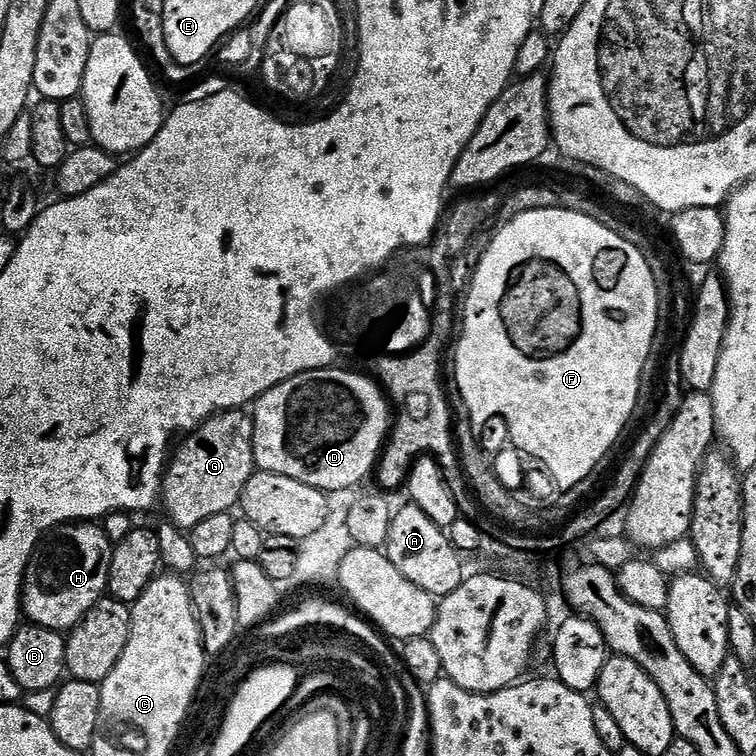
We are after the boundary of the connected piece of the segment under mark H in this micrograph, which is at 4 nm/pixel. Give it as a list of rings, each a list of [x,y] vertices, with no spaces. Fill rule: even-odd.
[[[96,522],[65,524],[55,529],[28,565],[22,593],[23,615],[27,619],[29,616],[37,628],[52,628],[61,634],[75,628],[99,600],[105,599],[113,547]]]

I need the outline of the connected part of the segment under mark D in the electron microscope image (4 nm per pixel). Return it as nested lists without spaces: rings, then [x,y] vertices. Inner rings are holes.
[[[340,367],[319,368],[292,376],[254,401],[250,412],[252,453],[259,471],[282,474],[294,478],[294,482],[306,482],[306,486],[314,486],[325,494],[344,492],[373,475],[390,436],[390,401],[371,375],[347,372]]]

